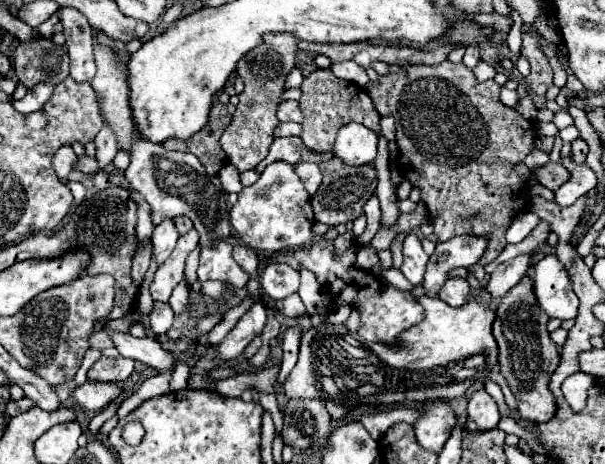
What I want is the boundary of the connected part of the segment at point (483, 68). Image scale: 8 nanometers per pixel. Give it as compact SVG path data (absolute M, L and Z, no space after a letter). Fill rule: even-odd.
M480 61L476 65L476 69L472 69L472 71L474 71L474 75L476 75L478 81L488 81L488 79L494 79L494 75L496 75L494 67L488 65L488 63L484 63L484 61Z

